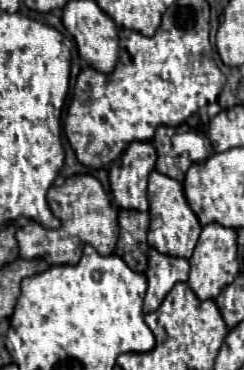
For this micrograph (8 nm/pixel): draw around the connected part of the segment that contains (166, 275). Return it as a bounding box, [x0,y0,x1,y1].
[143,250,189,312]

